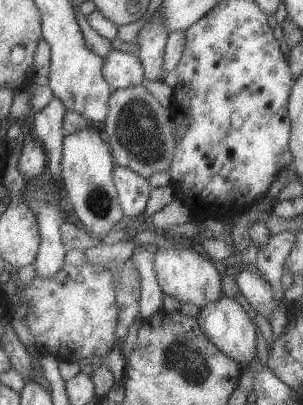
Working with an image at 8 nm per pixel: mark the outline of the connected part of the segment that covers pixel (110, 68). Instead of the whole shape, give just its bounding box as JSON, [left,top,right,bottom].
[103,50,145,90]

